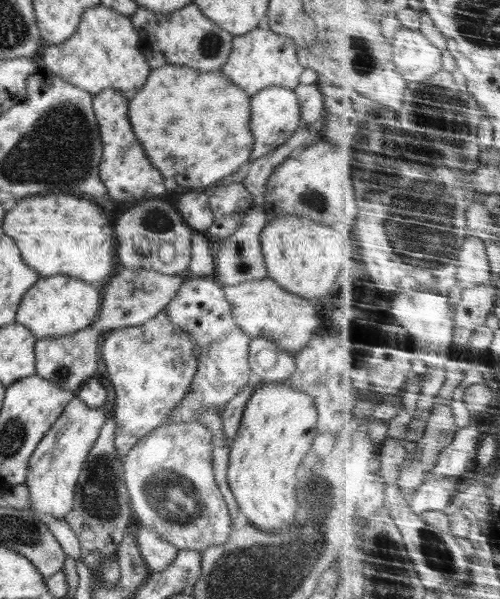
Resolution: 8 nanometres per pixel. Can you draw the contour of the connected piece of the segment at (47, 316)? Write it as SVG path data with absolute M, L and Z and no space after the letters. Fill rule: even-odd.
M73 276L39 277L21 299L16 322L25 325L37 339L59 338L91 326L98 318L101 301L99 291Z

